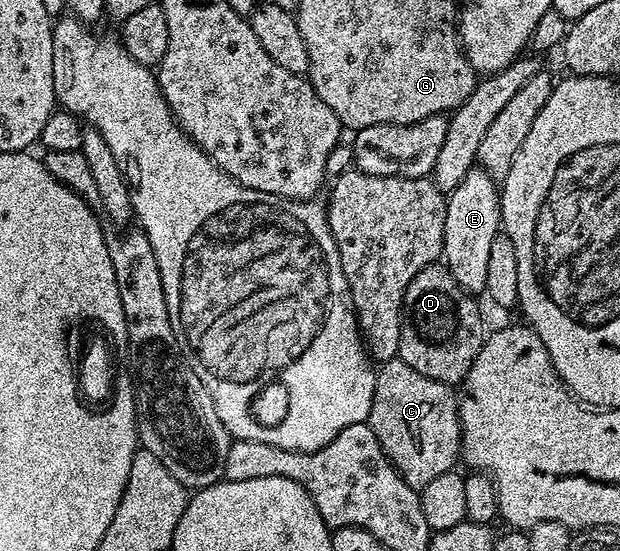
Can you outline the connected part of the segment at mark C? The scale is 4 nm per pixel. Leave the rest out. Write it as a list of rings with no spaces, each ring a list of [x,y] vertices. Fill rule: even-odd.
[[[398,357],[384,362],[375,373],[375,388],[373,389],[373,405],[369,409],[368,425],[373,429],[373,437],[377,437],[377,441],[381,445],[381,449],[387,455],[387,460],[395,466],[395,470],[399,472],[401,478],[405,481],[405,485],[409,485],[414,491],[420,492],[423,487],[433,481],[435,477],[440,477],[446,471],[452,470],[461,459],[461,440],[459,437],[459,399],[457,398],[448,384],[441,381],[433,381],[429,377],[425,377],[425,373],[417,373],[417,369],[409,369],[409,365],[405,365],[405,361]]]

